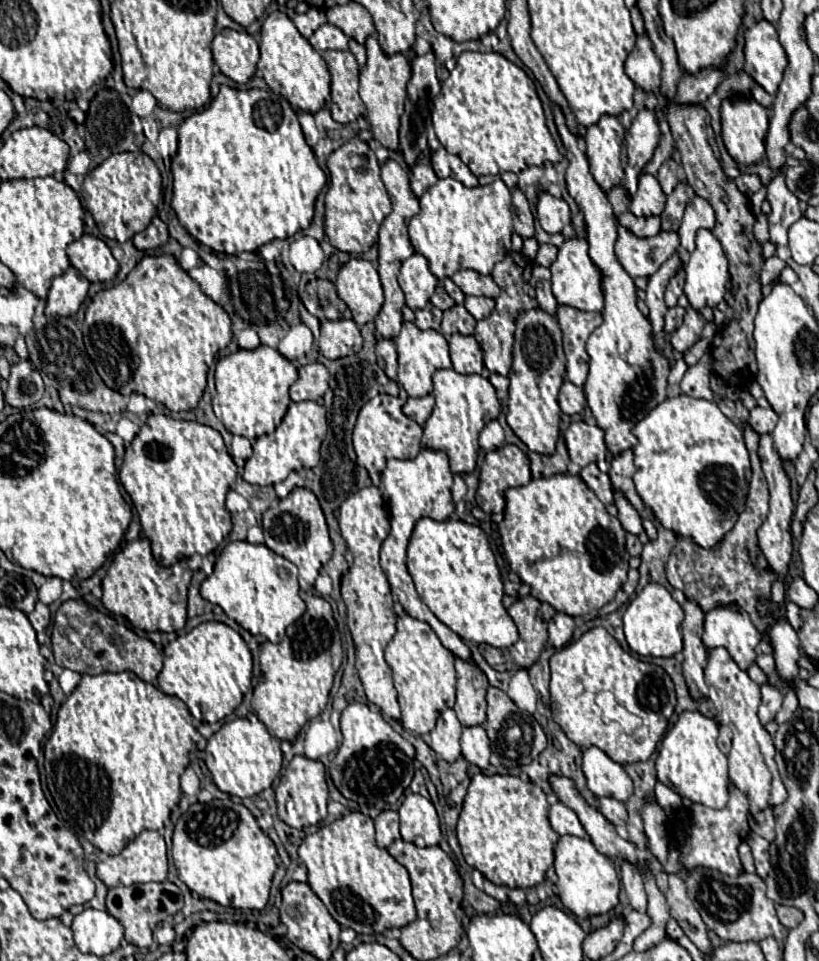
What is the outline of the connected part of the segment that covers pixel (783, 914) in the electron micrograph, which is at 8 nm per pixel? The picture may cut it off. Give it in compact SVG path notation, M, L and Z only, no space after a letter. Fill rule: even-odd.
M776 905L776 911L778 911L778 919L780 923L786 927L786 929L794 929L802 919L802 911L796 909L796 907L786 907L786 905Z

